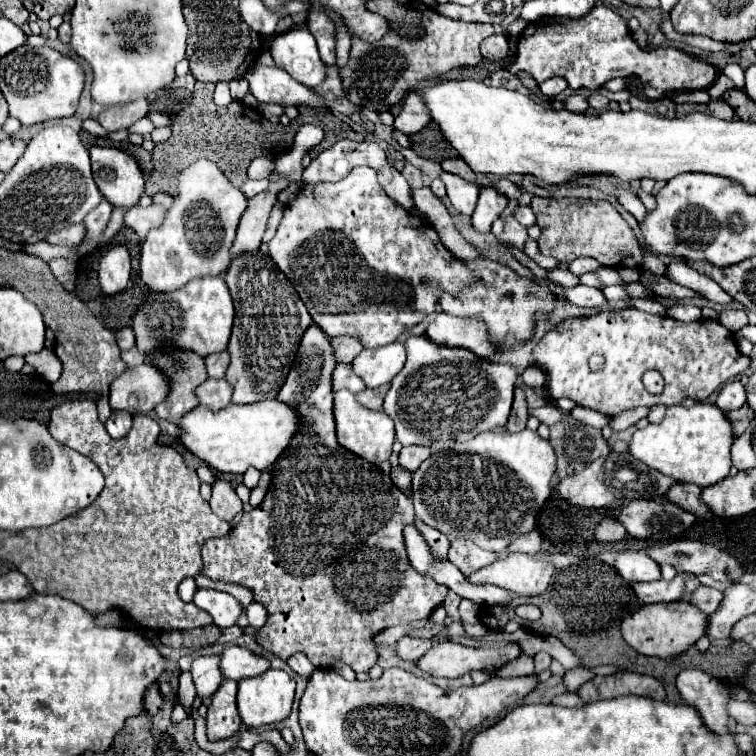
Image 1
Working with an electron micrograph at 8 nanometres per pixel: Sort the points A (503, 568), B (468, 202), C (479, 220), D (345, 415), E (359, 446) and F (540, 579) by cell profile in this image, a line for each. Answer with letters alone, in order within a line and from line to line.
A F
B
C
D E

